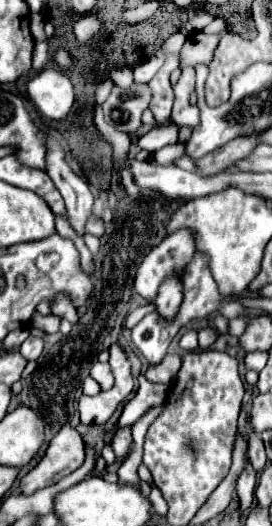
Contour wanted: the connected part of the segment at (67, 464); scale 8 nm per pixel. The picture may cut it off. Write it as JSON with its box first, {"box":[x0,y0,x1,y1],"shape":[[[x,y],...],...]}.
{"box":[19,425,85,495],"shape":[[[63,425],[61,431],[51,439],[41,461],[19,481],[23,495],[31,495],[43,487],[55,485],[59,479],[67,477],[79,469],[85,461],[85,445],[77,429]]]}

